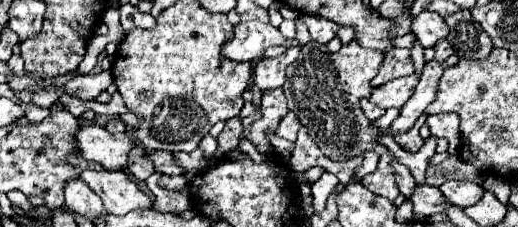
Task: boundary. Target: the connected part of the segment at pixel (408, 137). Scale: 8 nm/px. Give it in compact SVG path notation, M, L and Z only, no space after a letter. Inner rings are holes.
M421 115L417 121L415 121L415 125L411 127L411 131L405 131L403 135L395 135L395 141L405 149L405 151L409 151L409 153L417 153L421 147L423 147L423 137L419 135L419 129L421 129L421 125L425 123L425 115Z

